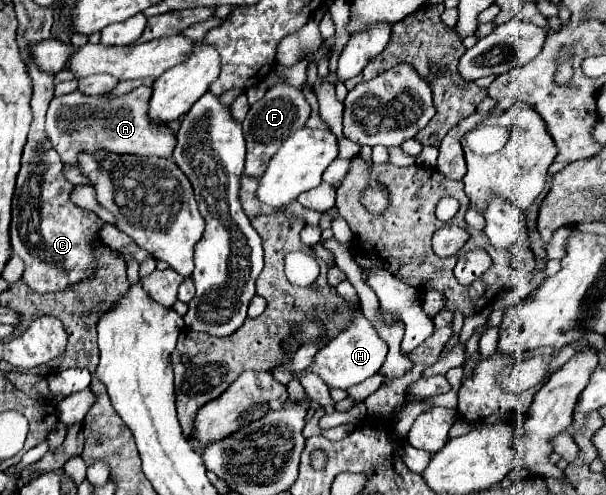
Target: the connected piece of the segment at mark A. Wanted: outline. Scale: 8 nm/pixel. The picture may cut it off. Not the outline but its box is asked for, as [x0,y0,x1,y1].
[46,87,176,167]

